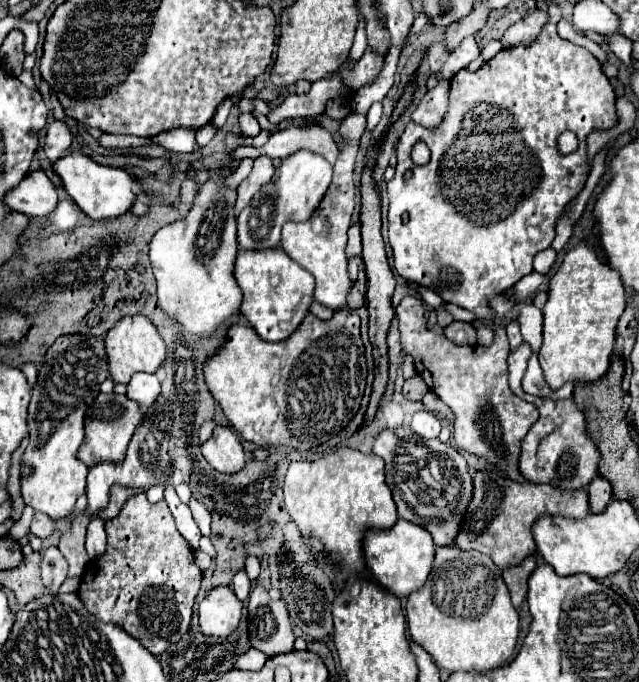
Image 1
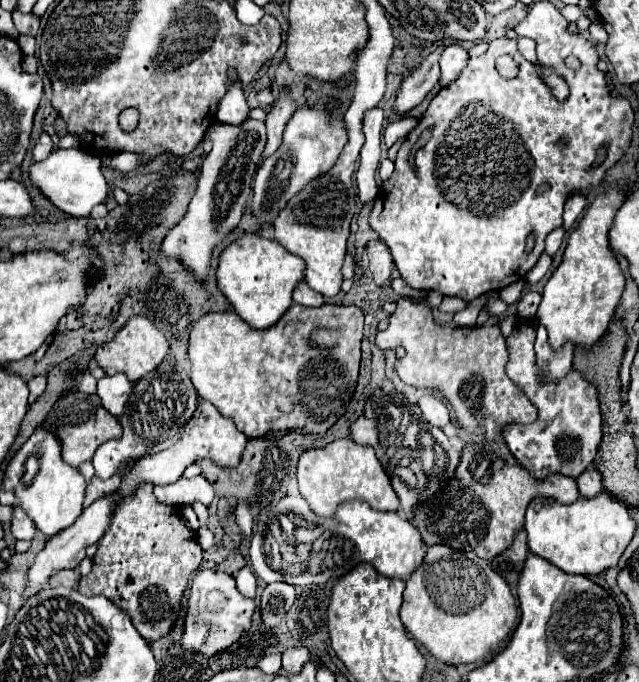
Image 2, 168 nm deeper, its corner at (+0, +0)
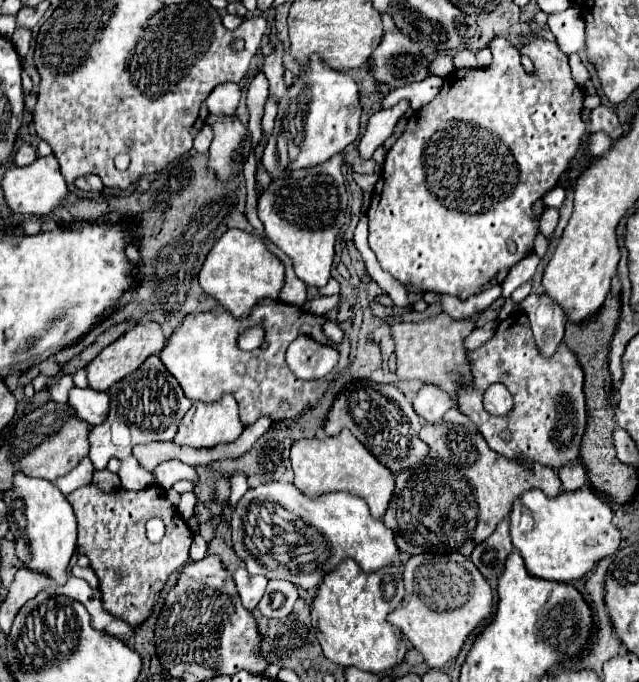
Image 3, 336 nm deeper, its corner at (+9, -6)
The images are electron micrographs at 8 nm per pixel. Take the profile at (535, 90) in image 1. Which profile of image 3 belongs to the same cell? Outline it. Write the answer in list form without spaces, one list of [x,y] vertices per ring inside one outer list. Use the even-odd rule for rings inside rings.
[[[529,34],[520,40],[518,49],[510,40],[503,37],[491,40],[489,42],[489,50],[493,54],[491,66],[487,66],[487,68],[461,68],[461,70],[451,72],[445,78],[443,88],[435,96],[435,100],[429,102],[425,108],[417,110],[409,118],[409,124],[407,124],[405,132],[393,144],[393,148],[387,152],[381,176],[375,184],[375,190],[371,194],[371,204],[369,204],[369,210],[367,210],[367,216],[369,216],[369,248],[375,252],[379,266],[405,286],[415,286],[419,292],[441,292],[441,294],[457,296],[459,300],[467,300],[471,294],[483,292],[493,278],[495,278],[495,282],[501,284],[505,280],[509,268],[515,266],[519,260],[527,258],[533,252],[533,244],[535,244],[535,238],[539,234],[539,216],[533,214],[533,202],[543,198],[549,190],[553,190],[559,184],[559,178],[571,168],[571,162],[575,160],[575,156],[581,148],[583,136],[585,134],[591,136],[595,132],[605,132],[611,138],[611,142],[615,142],[623,132],[623,126],[621,126],[617,114],[609,106],[599,106],[597,110],[591,112],[593,120],[591,120],[589,130],[587,130],[587,124],[581,120],[585,92],[573,80],[571,68],[569,68],[569,58],[567,58],[565,52],[561,52],[557,42],[547,40],[539,34]],[[521,55],[528,56],[535,63],[537,74],[529,76],[523,70]]]

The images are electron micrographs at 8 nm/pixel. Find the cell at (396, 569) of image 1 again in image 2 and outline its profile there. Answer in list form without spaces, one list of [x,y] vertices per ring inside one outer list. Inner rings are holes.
[[[292,494],[264,508],[256,518],[256,526],[258,530],[252,534],[252,544],[250,544],[250,560],[252,560],[254,572],[266,584],[288,582],[294,586],[304,586],[304,584],[322,586],[328,580],[348,574],[348,570],[352,570],[360,562],[372,564],[384,576],[398,576],[406,580],[422,564],[426,554],[426,544],[422,542],[420,532],[408,522],[406,516],[402,516],[400,512],[378,512],[362,500],[342,502],[334,518],[328,520],[328,518],[318,518],[300,494]]]

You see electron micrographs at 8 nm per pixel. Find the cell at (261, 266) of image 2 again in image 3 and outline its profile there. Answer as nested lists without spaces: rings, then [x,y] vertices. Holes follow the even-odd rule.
[[[229,230],[225,236],[221,236],[213,250],[209,250],[209,256],[199,272],[201,288],[235,318],[249,316],[253,308],[265,298],[279,300],[283,278],[285,268],[281,260],[271,254],[255,234],[247,234],[241,230]]]

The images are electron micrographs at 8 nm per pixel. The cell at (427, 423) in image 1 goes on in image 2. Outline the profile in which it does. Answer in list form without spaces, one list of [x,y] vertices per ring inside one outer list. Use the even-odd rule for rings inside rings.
[[[422,396],[418,400],[418,406],[422,410],[422,418],[428,420],[432,426],[442,428],[444,424],[450,422],[450,412],[448,412],[446,404],[440,398],[436,398],[436,396]]]

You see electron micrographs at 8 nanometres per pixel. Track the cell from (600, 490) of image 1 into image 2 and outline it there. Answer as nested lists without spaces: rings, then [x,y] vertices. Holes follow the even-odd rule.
[[[590,464],[590,466],[576,478],[576,484],[578,484],[580,496],[584,496],[584,498],[592,498],[592,496],[596,496],[596,494],[602,492],[602,476],[600,476],[600,472],[596,470],[594,464]]]

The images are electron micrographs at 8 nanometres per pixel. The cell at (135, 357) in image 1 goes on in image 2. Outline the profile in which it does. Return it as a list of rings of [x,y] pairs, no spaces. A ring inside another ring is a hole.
[[[132,316],[114,340],[110,340],[110,342],[102,344],[102,348],[98,348],[94,358],[96,358],[98,366],[106,372],[106,376],[114,376],[114,374],[122,372],[128,378],[132,378],[132,382],[134,382],[134,380],[142,378],[146,372],[154,370],[166,354],[168,354],[166,336],[146,316]]]

